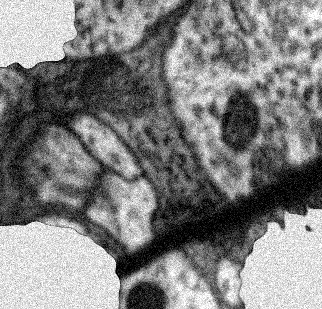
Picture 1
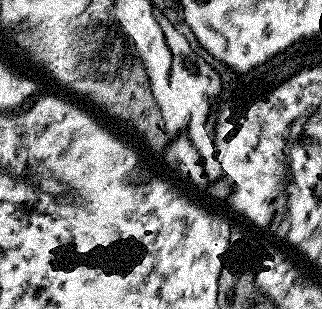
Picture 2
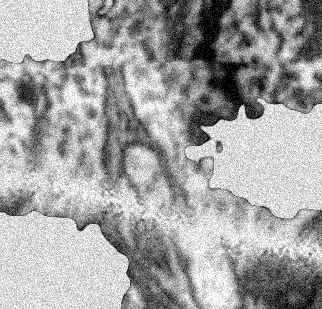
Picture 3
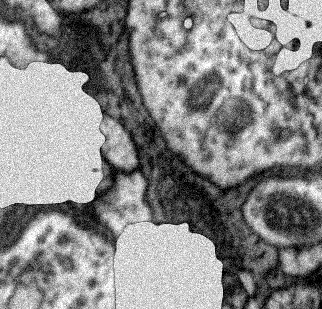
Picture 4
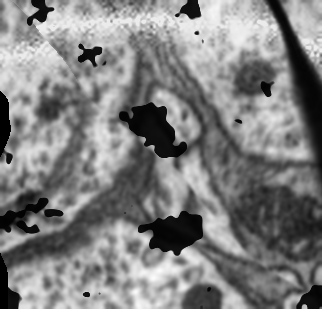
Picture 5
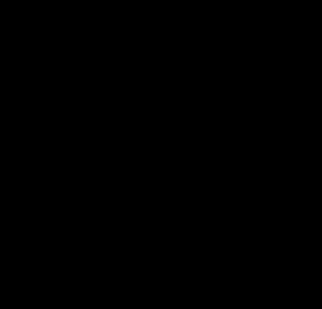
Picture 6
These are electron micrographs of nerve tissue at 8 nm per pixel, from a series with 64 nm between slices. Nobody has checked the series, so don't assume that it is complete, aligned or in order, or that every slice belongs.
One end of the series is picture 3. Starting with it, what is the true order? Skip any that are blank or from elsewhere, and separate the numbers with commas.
3, 2, 5, 4, 1

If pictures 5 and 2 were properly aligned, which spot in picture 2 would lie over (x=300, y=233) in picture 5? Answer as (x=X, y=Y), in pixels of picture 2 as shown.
(x=96, y=50)

